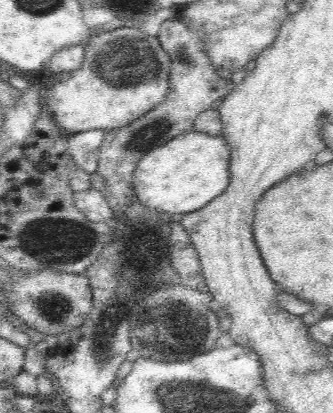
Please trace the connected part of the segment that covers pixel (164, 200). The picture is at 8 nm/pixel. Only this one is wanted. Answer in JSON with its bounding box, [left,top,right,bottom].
[132,131,230,214]

